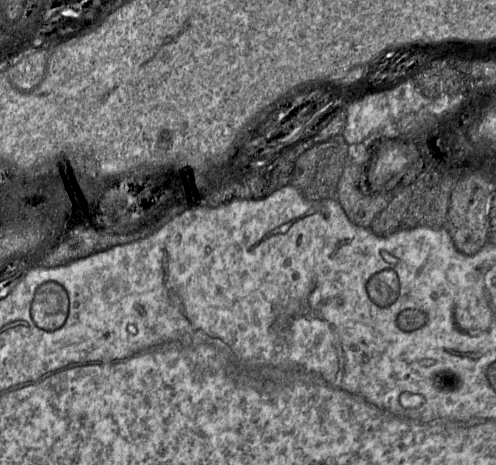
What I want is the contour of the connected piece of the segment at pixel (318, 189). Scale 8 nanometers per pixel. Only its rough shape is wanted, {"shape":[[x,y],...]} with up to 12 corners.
{"shape":[[338,134],[297,159],[288,185],[335,198],[348,144]]}

